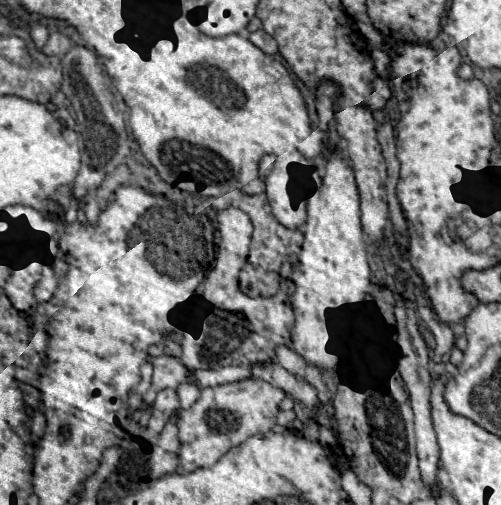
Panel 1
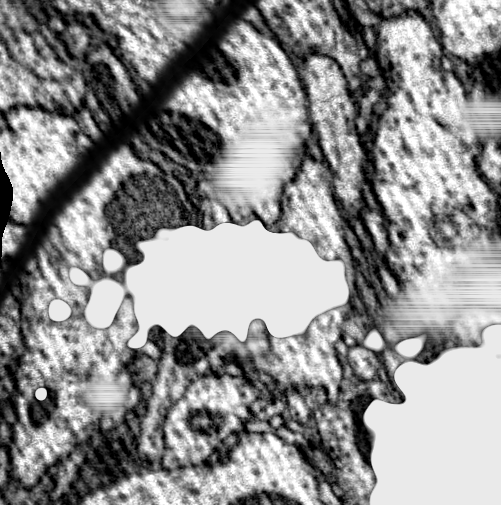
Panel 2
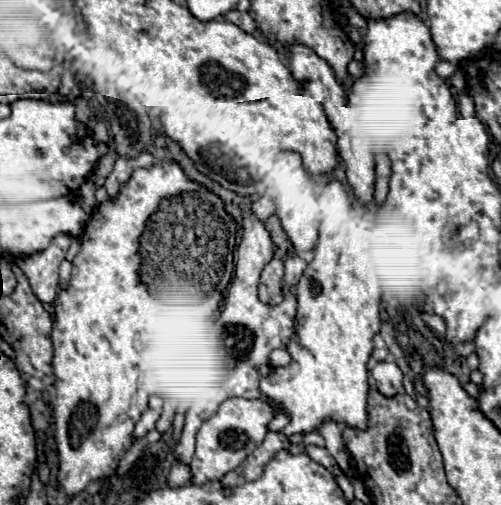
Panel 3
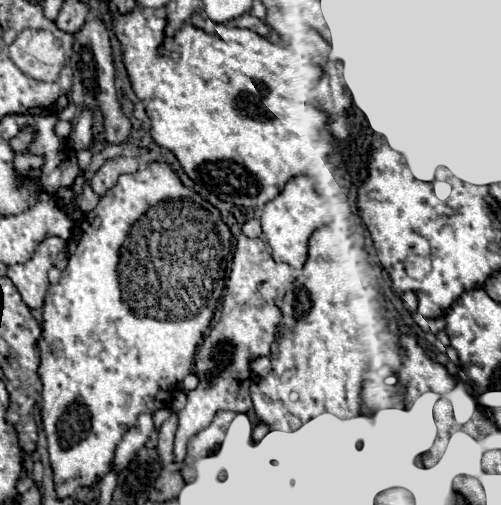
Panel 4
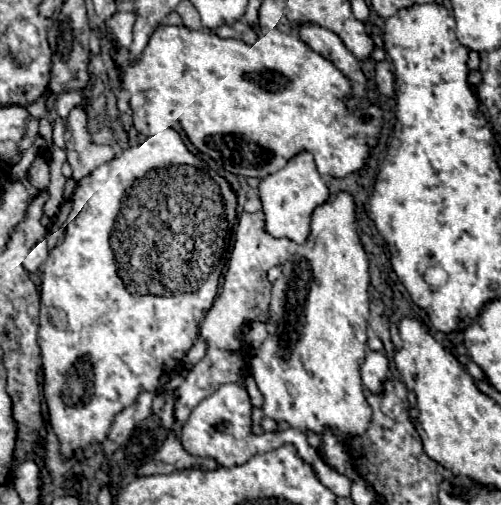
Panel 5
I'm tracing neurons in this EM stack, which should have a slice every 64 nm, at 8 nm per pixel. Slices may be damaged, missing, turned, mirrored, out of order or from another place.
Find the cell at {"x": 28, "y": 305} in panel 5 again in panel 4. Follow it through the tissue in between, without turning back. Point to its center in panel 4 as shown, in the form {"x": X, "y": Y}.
{"x": 11, "y": 336}

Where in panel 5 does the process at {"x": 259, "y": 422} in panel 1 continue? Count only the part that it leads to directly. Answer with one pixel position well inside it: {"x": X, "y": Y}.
{"x": 220, "y": 428}

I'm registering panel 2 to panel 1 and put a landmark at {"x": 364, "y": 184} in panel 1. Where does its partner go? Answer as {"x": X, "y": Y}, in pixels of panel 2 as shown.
{"x": 340, "y": 175}

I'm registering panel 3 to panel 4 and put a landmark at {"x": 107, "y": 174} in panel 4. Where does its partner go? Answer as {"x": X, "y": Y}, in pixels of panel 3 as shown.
{"x": 118, "y": 162}

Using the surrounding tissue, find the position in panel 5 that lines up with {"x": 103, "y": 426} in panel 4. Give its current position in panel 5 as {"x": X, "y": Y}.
{"x": 104, "y": 397}

